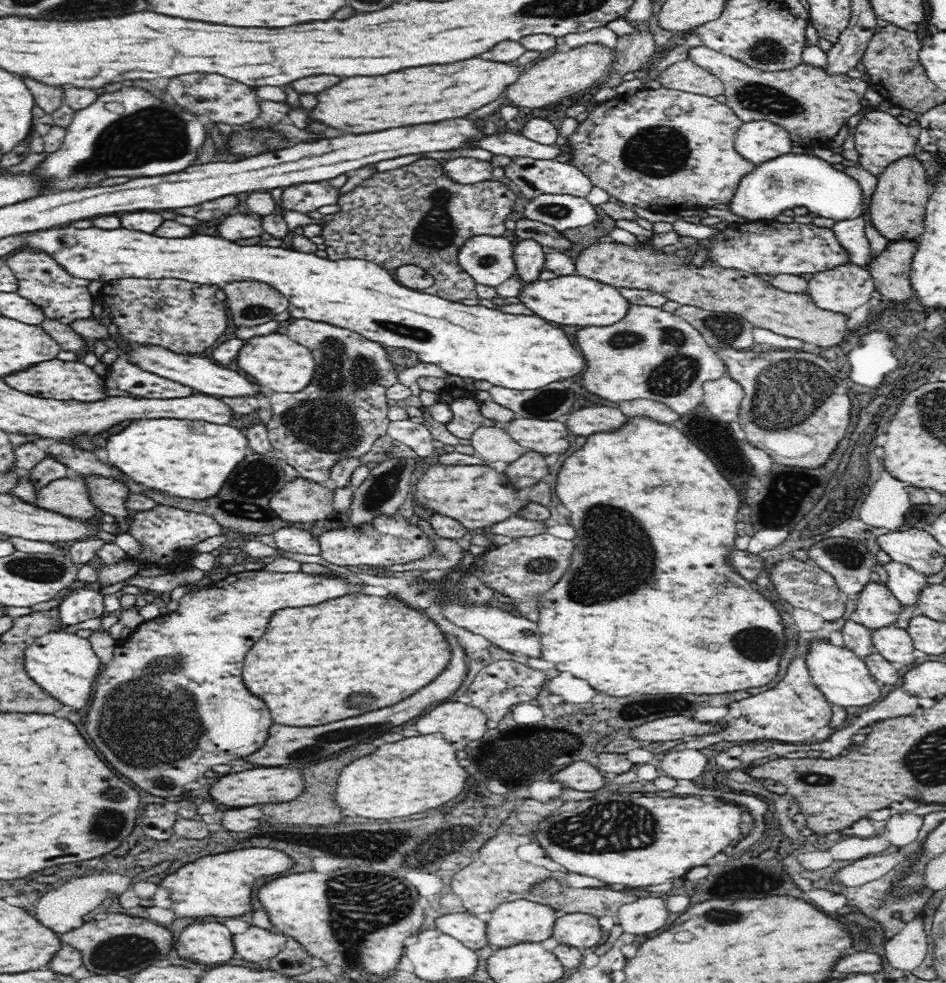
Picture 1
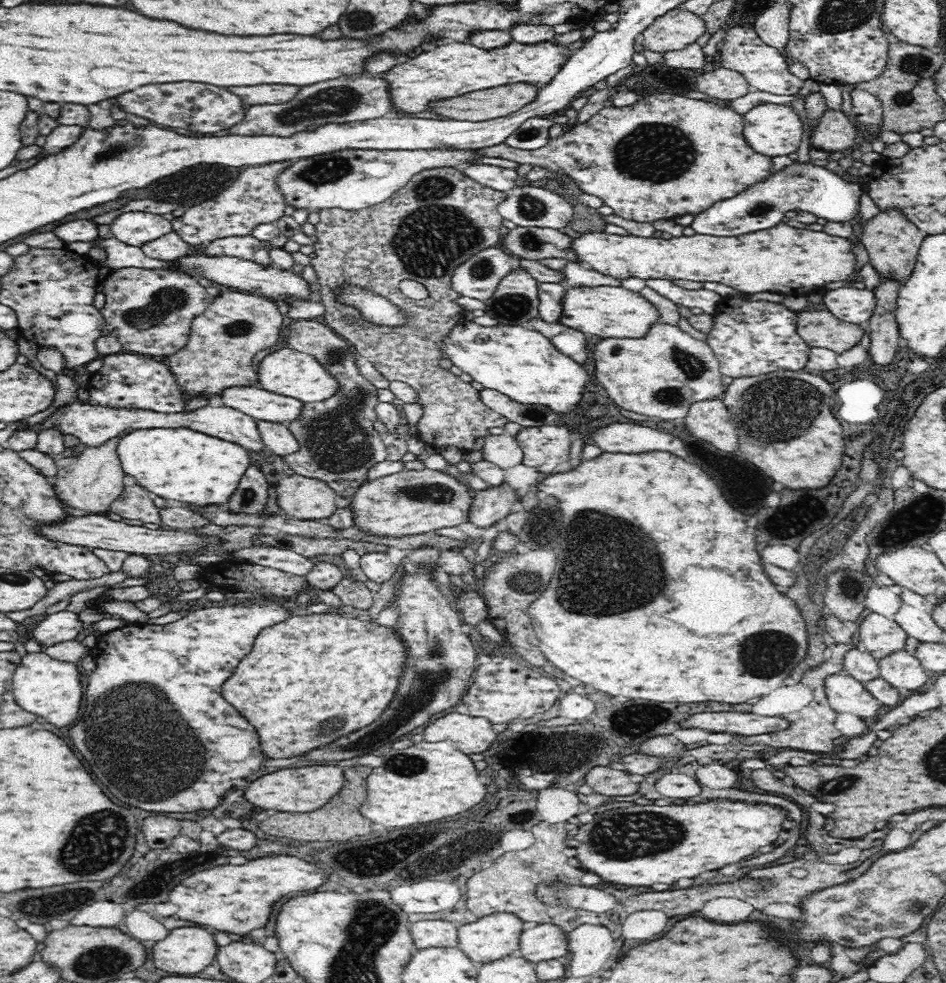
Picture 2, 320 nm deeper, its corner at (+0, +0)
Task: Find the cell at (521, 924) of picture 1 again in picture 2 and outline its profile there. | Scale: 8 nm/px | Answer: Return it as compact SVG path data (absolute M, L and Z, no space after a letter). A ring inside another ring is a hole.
M498 912L479 918L476 922L464 924L458 929L457 946L478 965L494 962L495 959L505 958L519 949L520 934L524 932L524 922L509 912Z

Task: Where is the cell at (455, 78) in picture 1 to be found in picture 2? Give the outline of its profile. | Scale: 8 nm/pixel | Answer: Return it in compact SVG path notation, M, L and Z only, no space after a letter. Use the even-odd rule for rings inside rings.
M552 41L537 45L510 42L508 46L502 46L502 50L480 50L472 44L452 42L446 46L438 46L432 52L420 54L406 64L394 66L384 74L384 78L390 82L392 102L396 110L414 114L424 112L430 102L454 98L474 90L486 90L514 82L536 83L541 88L554 78L570 55L568 47L557 46Z

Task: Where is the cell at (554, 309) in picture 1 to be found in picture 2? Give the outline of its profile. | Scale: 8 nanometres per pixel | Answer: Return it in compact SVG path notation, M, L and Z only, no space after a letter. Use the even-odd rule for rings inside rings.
M579 286L568 287L562 299L563 311L558 322L579 330L587 336L600 338L634 338L634 334L646 334L651 323L658 322L659 312L639 292L622 286Z

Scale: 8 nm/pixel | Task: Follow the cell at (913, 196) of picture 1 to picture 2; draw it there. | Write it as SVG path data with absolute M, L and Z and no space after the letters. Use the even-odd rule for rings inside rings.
M888 207L867 221L860 238L869 254L869 263L878 271L879 276L905 283L914 271L919 247L925 236L924 232L909 221L908 215L900 207Z

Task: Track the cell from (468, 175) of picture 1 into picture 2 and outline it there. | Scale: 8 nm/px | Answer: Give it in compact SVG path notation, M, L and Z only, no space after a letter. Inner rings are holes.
M488 164L464 166L462 171L472 180L502 192L509 192L512 188L516 187L516 180L518 180L518 174L514 169Z

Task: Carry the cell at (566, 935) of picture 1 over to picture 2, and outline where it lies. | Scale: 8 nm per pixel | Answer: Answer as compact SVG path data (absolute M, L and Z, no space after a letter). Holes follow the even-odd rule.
M542 923L520 934L520 954L532 963L565 959L569 936L554 923Z

